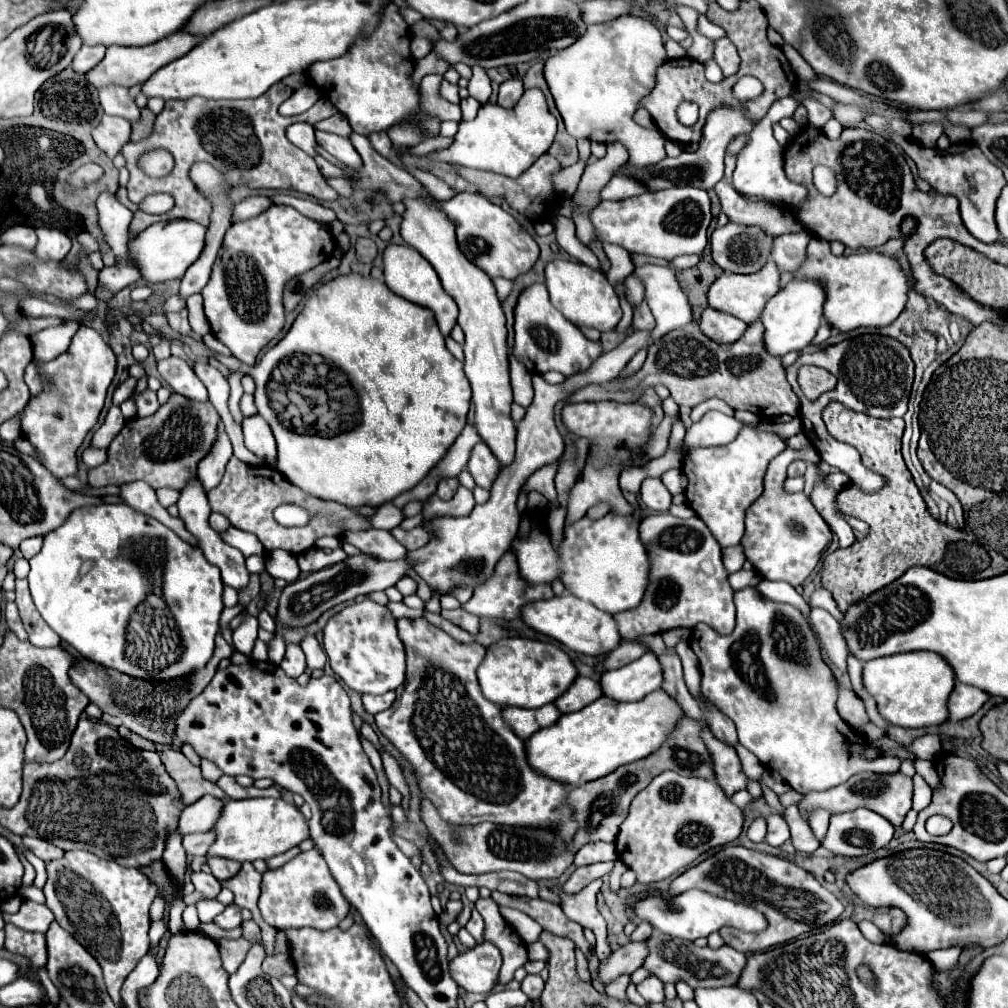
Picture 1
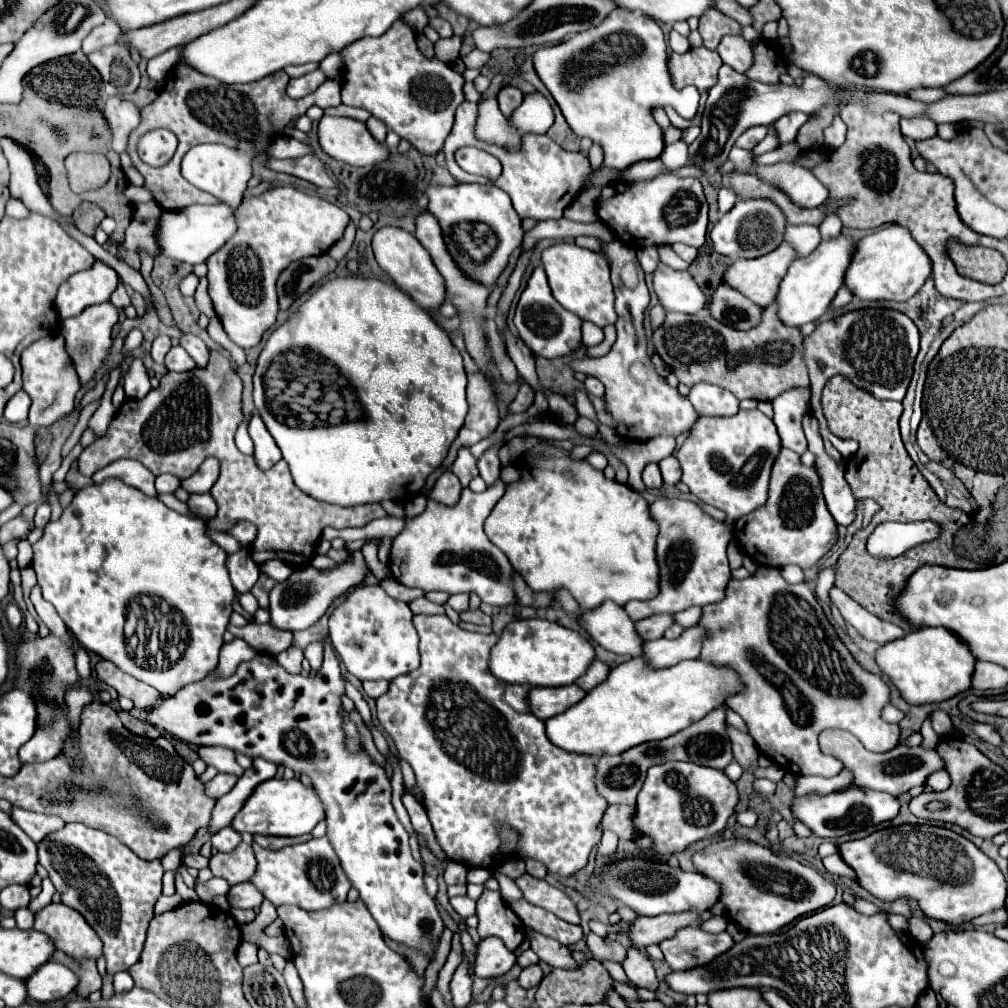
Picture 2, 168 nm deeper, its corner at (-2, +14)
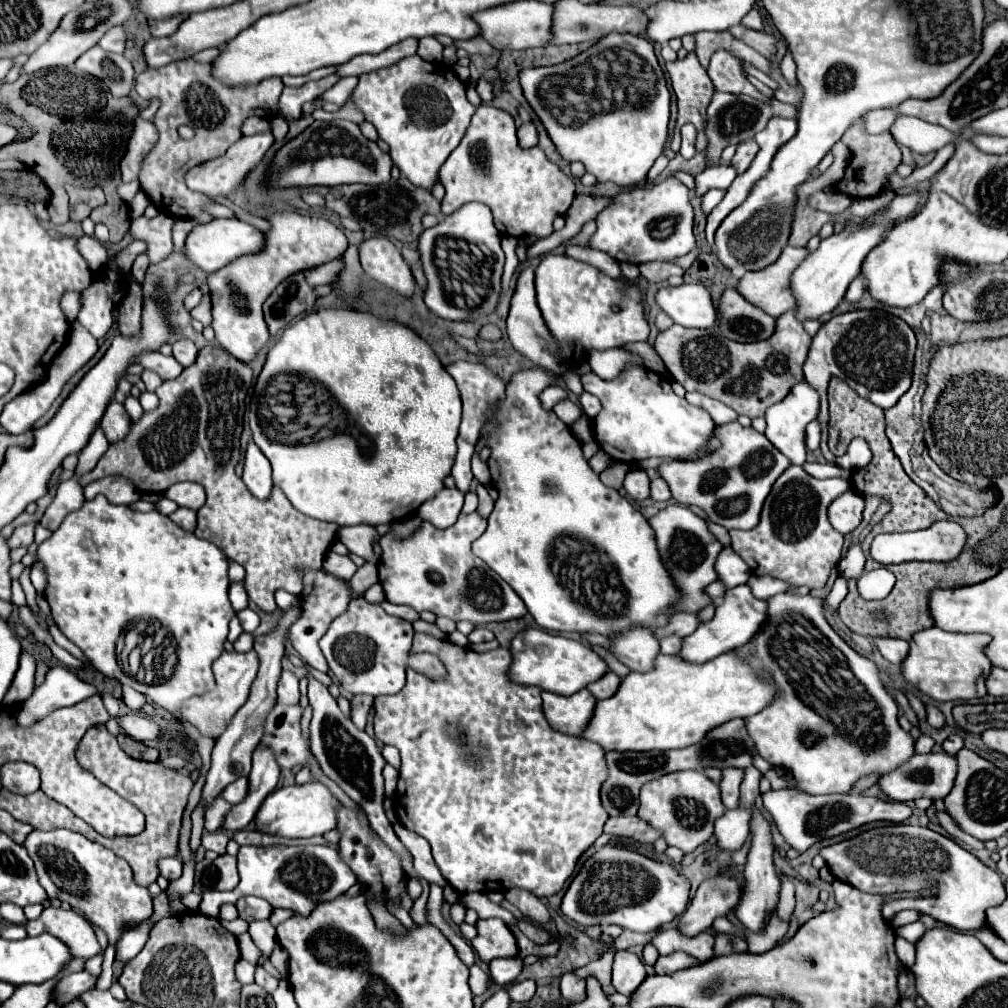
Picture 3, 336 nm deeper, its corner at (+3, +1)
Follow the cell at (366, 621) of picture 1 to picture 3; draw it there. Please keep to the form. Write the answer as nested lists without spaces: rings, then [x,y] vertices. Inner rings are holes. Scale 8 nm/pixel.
[[[354,598],[348,610],[338,616],[320,640],[320,648],[328,660],[340,686],[350,694],[398,694],[406,684],[406,666],[410,666],[410,646],[414,628],[410,622],[390,616],[378,604]],[[358,634],[358,636],[350,636]]]

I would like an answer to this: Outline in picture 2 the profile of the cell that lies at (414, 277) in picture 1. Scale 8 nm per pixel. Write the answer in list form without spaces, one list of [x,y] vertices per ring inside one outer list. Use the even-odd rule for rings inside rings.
[[[381,227],[373,235],[373,253],[379,267],[397,283],[399,289],[409,293],[413,301],[429,311],[437,311],[445,303],[445,285],[443,277],[439,277],[439,269],[435,269],[431,255],[423,245],[419,245],[417,237],[399,227]]]

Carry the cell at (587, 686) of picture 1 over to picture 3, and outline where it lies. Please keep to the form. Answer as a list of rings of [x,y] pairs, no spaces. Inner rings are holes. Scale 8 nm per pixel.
[[[608,672],[604,678],[592,682],[592,684],[588,686],[588,690],[590,690],[598,700],[604,700],[604,698],[610,698],[610,696],[616,694],[620,682],[622,682],[620,676],[616,676],[614,672]]]

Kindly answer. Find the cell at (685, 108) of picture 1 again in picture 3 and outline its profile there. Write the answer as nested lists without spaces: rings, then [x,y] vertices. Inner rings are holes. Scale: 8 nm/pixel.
[[[608,34],[596,46],[578,54],[576,58],[546,66],[546,68],[524,68],[518,74],[524,96],[536,116],[542,120],[556,152],[568,162],[582,162],[598,182],[614,182],[622,188],[634,188],[646,180],[648,170],[662,154],[668,140],[670,120],[670,91],[665,74],[654,56],[652,42],[634,34]],[[562,88],[576,90],[596,98],[562,98]]]

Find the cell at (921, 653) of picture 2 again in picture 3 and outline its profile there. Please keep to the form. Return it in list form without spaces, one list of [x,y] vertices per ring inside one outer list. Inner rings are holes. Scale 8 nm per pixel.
[[[938,626],[920,630],[910,640],[910,652],[902,664],[902,674],[912,686],[916,686],[922,694],[934,698],[936,702],[984,698],[986,678],[992,670],[992,664],[984,654],[984,648],[988,644],[990,638],[986,634],[946,632]]]

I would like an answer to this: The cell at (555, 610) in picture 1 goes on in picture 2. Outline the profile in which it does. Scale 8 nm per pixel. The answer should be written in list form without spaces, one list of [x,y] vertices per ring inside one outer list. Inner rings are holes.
[[[605,601],[595,609],[583,611],[577,621],[601,647],[629,657],[637,657],[641,653],[643,641],[635,631],[635,623],[621,605]]]

